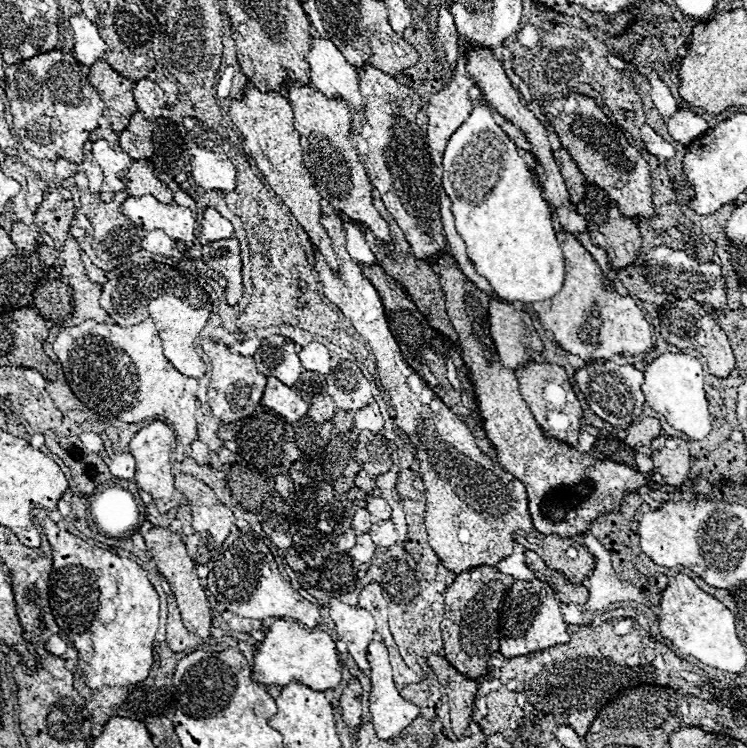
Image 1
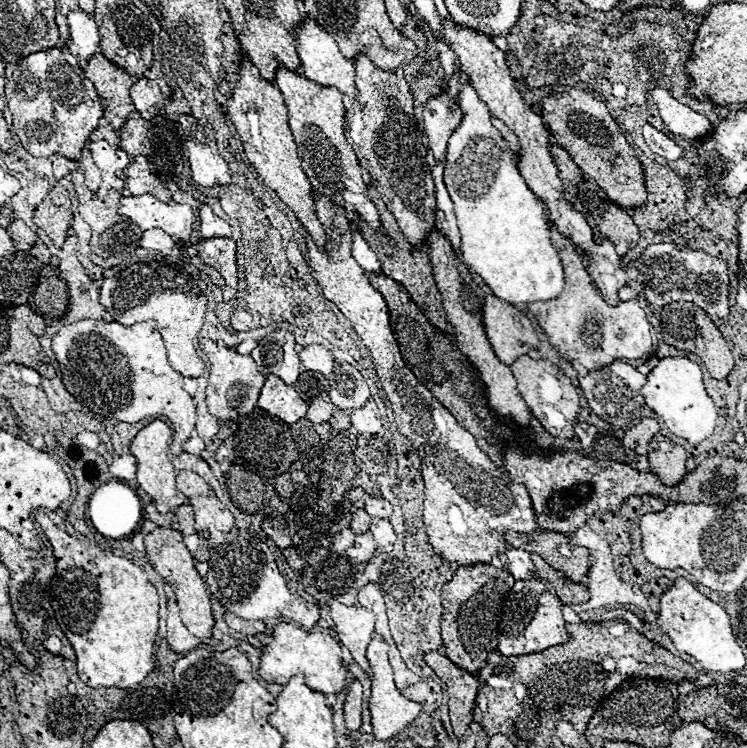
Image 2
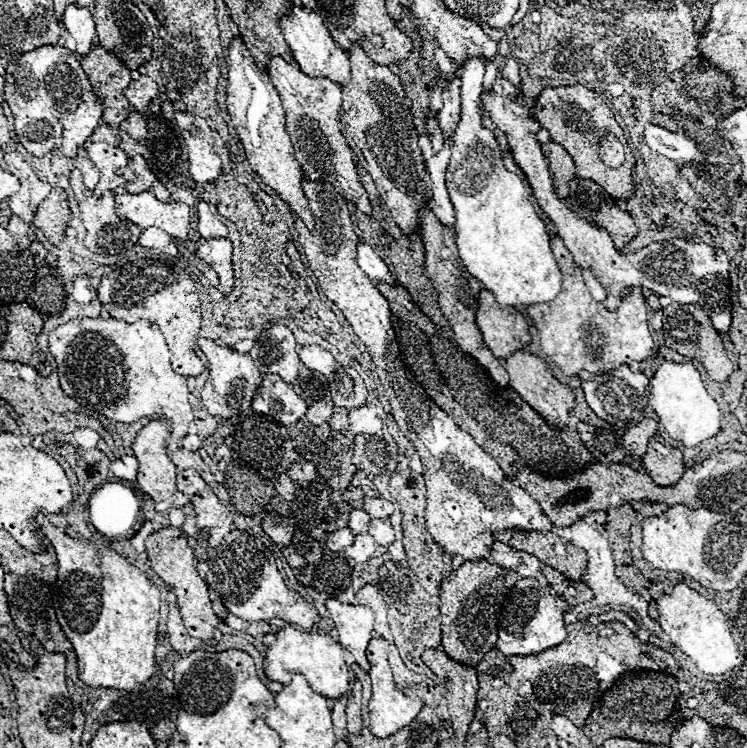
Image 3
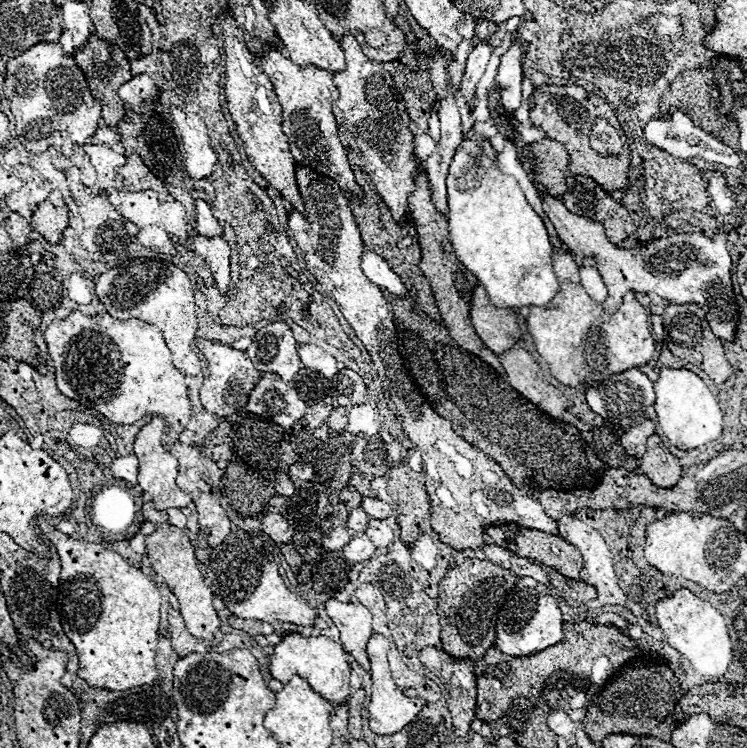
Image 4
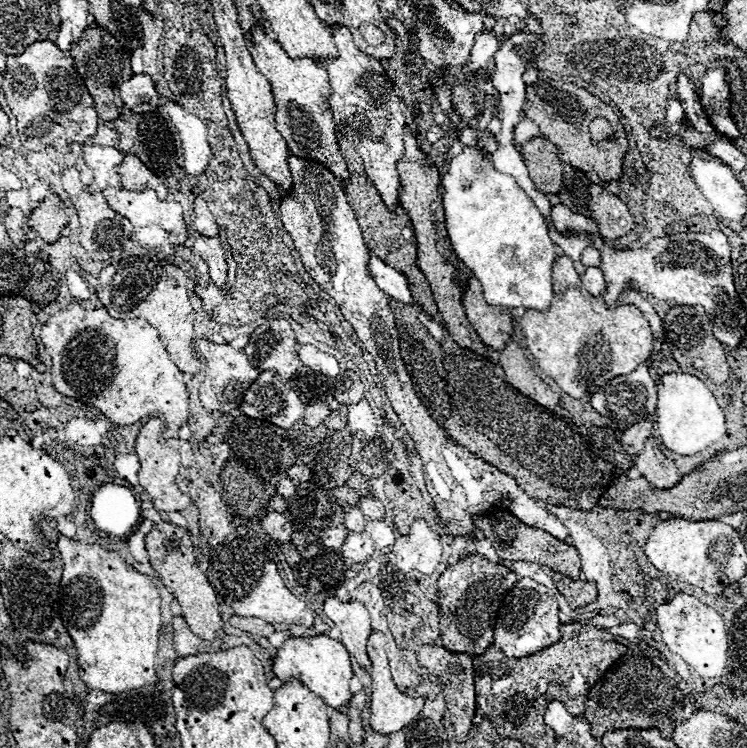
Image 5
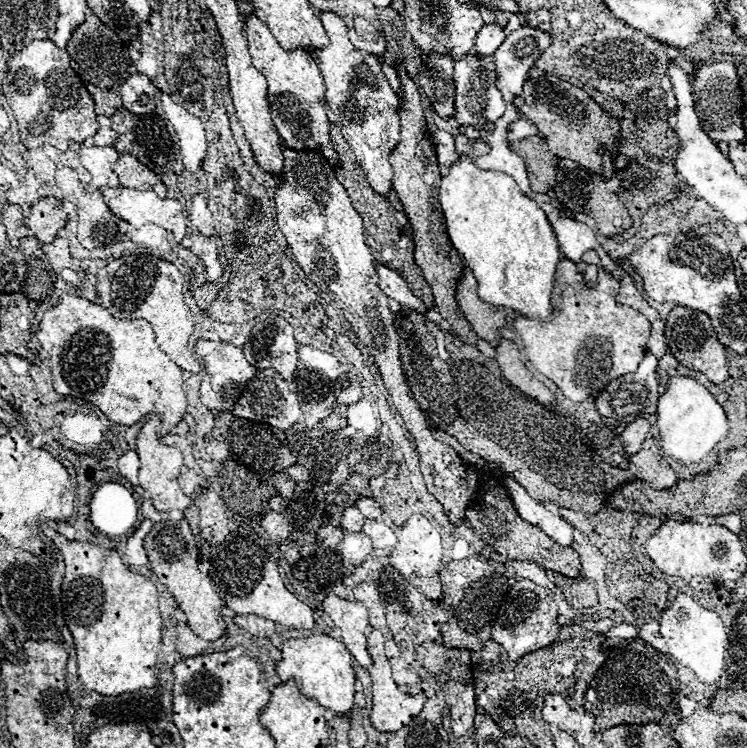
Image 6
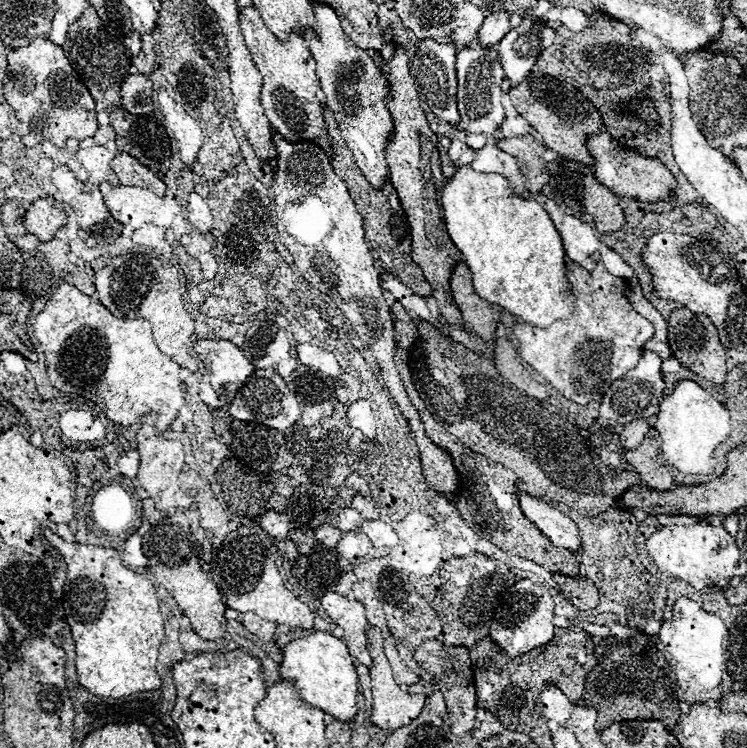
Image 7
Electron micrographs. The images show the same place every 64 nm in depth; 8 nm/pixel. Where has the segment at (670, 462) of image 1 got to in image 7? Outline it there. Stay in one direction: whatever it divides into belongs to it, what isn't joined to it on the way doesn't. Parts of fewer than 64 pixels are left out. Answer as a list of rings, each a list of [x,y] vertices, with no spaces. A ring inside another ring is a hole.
[[[644,438],[642,444],[636,450],[624,452],[624,458],[628,464],[634,466],[634,470],[640,474],[646,486],[654,490],[670,490],[674,484],[674,476],[668,470],[664,458],[660,456],[658,442],[654,438]]]

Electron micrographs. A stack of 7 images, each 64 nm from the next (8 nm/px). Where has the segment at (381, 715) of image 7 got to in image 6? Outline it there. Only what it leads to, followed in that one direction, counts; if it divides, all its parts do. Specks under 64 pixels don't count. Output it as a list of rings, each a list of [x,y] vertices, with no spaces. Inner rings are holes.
[[[372,630],[372,634],[368,636],[368,654],[372,658],[372,666],[368,668],[370,676],[372,676],[372,694],[374,694],[374,706],[372,706],[372,726],[380,732],[396,732],[400,728],[404,728],[406,724],[410,724],[414,720],[414,716],[420,714],[422,706],[424,706],[424,696],[410,696],[398,690],[396,682],[392,680],[392,670],[390,670],[390,662],[384,654],[384,636],[380,630]]]

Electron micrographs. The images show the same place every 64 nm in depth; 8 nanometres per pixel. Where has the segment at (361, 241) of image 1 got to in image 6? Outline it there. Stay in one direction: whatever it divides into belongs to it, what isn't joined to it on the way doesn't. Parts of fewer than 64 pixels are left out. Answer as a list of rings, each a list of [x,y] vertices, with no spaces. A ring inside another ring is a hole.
[[[376,262],[376,274],[378,274],[378,286],[384,290],[384,294],[392,300],[396,300],[398,304],[410,308],[410,310],[418,310],[420,314],[426,314],[426,308],[424,304],[410,292],[410,288],[406,286],[404,278],[394,272],[392,268],[386,268],[384,264]]]

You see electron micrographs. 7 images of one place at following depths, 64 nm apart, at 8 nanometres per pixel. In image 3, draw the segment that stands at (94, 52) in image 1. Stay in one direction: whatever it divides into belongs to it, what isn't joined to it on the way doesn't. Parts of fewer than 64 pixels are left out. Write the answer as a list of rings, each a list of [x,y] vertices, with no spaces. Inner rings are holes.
[[[76,4],[68,6],[66,12],[64,12],[64,26],[74,36],[78,54],[84,56],[84,54],[90,52],[92,44],[98,44],[94,18],[92,18],[88,8],[78,8]]]

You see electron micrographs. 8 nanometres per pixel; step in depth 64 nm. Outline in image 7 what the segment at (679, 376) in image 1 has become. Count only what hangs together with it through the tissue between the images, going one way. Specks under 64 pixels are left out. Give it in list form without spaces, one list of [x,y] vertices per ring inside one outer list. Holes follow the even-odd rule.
[[[680,380],[674,384],[672,394],[660,402],[656,430],[662,438],[664,458],[684,474],[710,474],[714,466],[716,446],[730,434],[728,410],[694,380]]]

